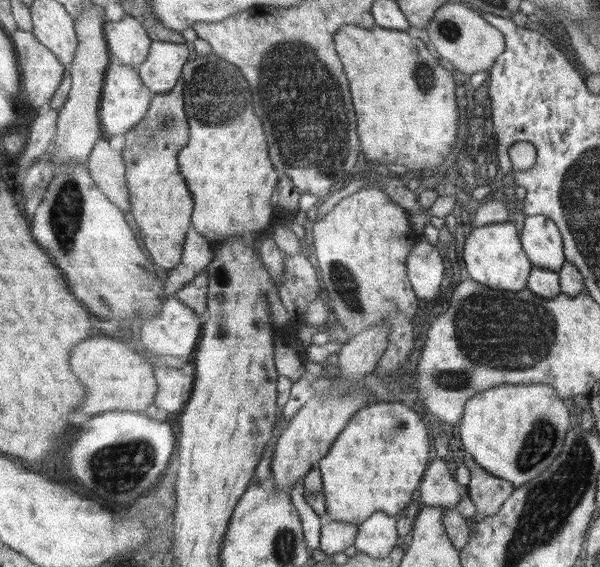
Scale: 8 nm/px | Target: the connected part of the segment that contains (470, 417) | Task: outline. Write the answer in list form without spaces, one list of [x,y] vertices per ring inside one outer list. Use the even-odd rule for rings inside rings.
[[[545,384],[505,385],[476,392],[463,404],[461,421],[457,427],[464,451],[489,474],[507,480],[514,488],[533,480],[542,473],[563,446],[564,434],[571,422],[569,402],[562,401],[555,391]]]

